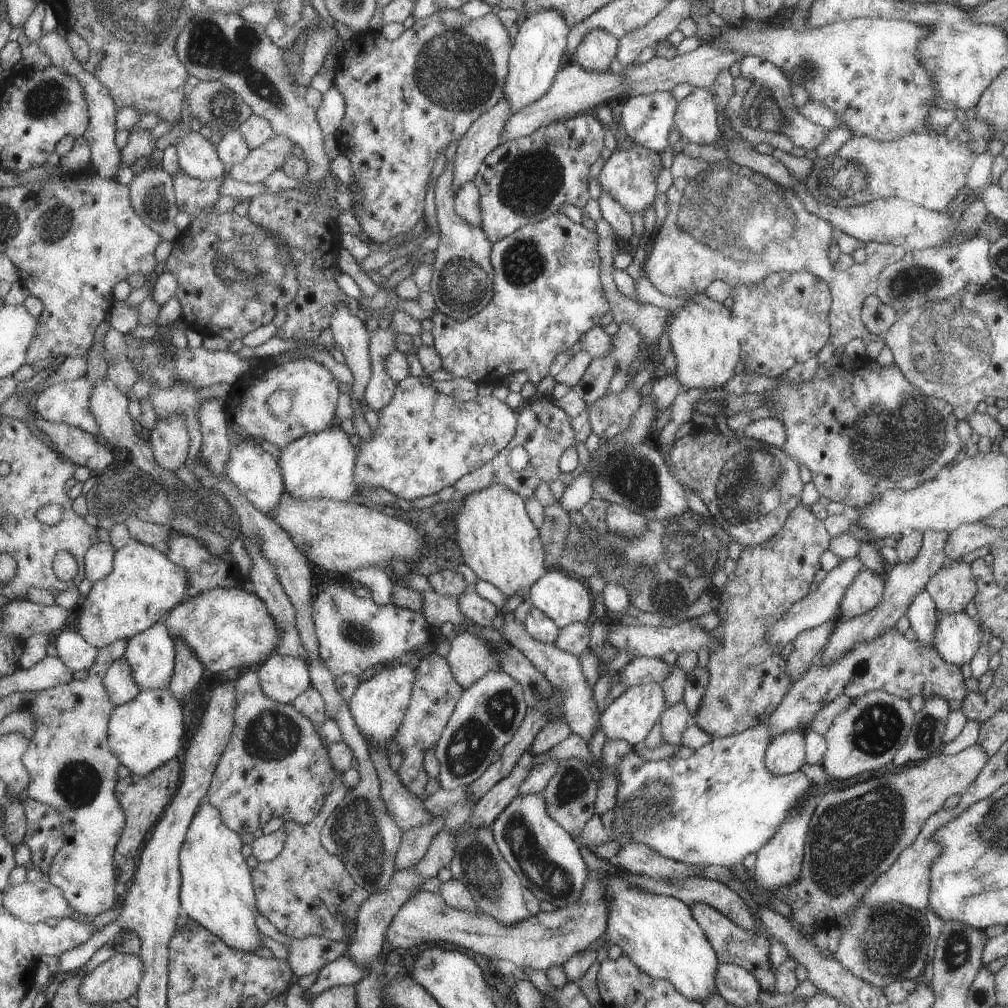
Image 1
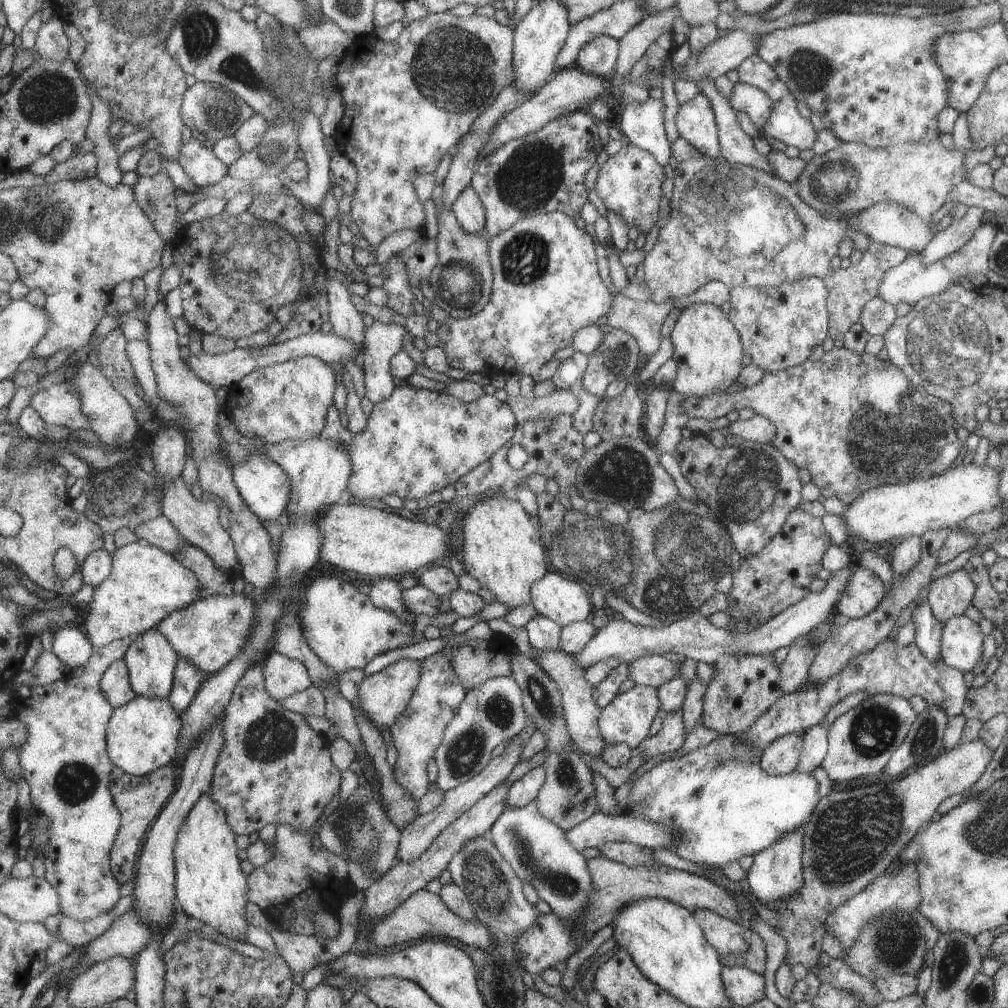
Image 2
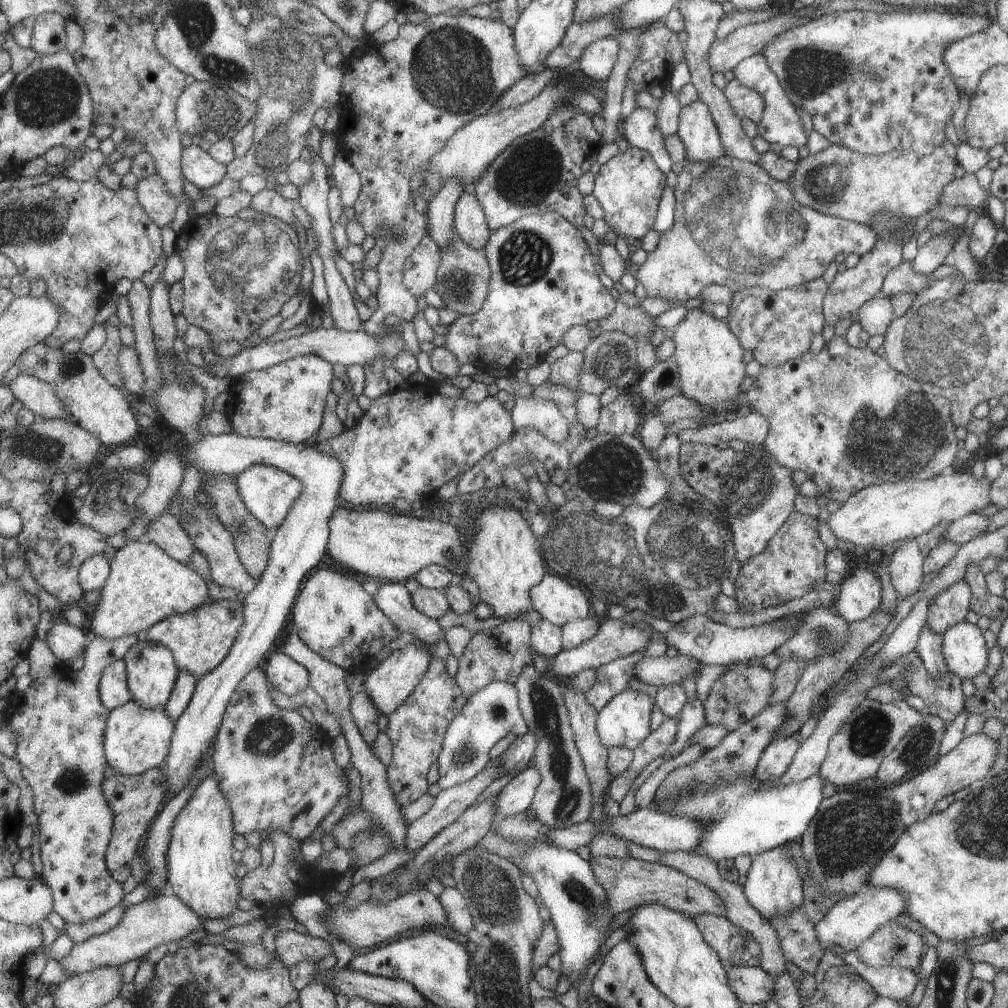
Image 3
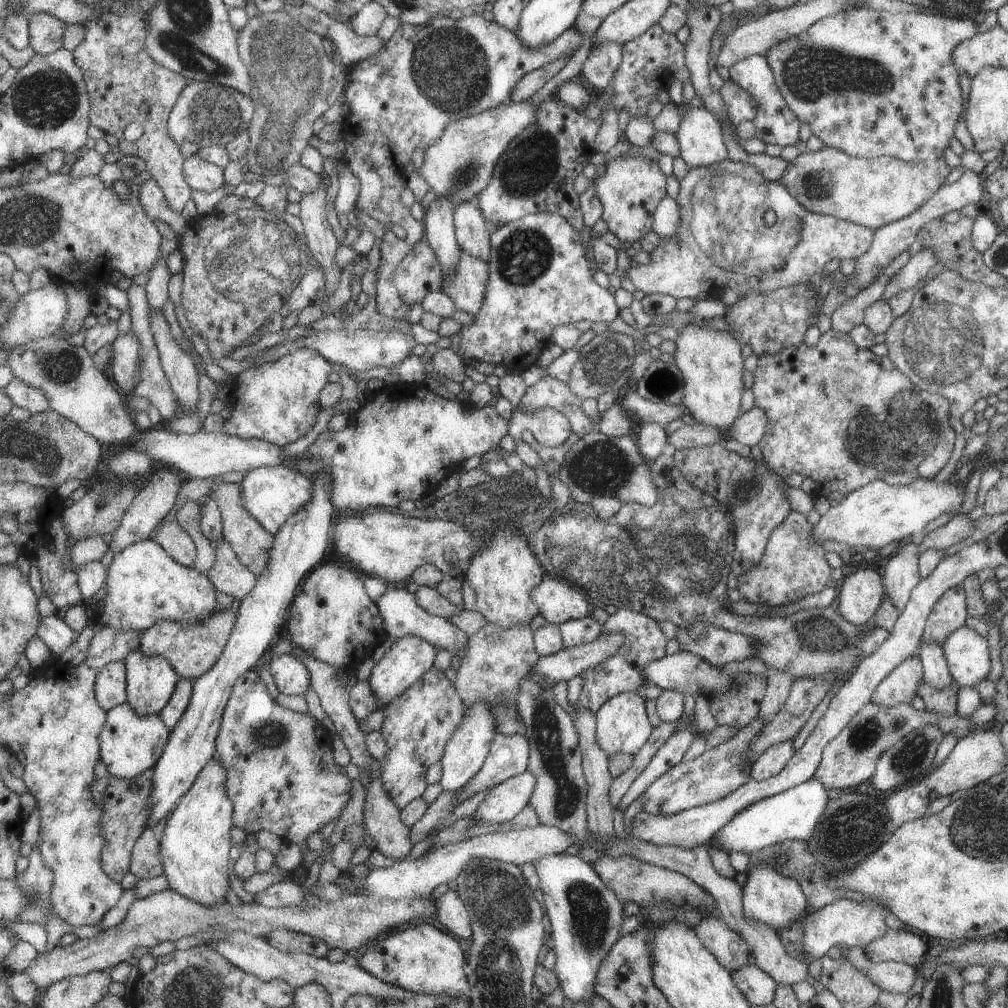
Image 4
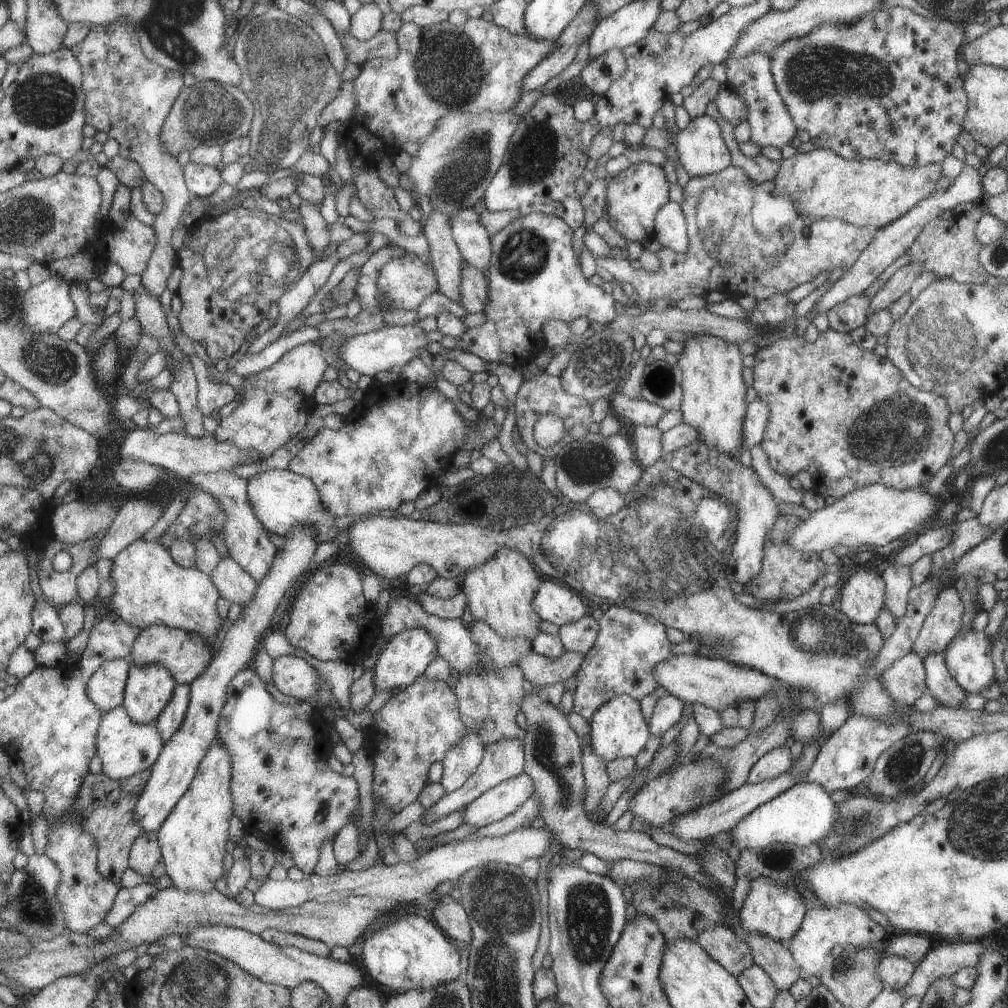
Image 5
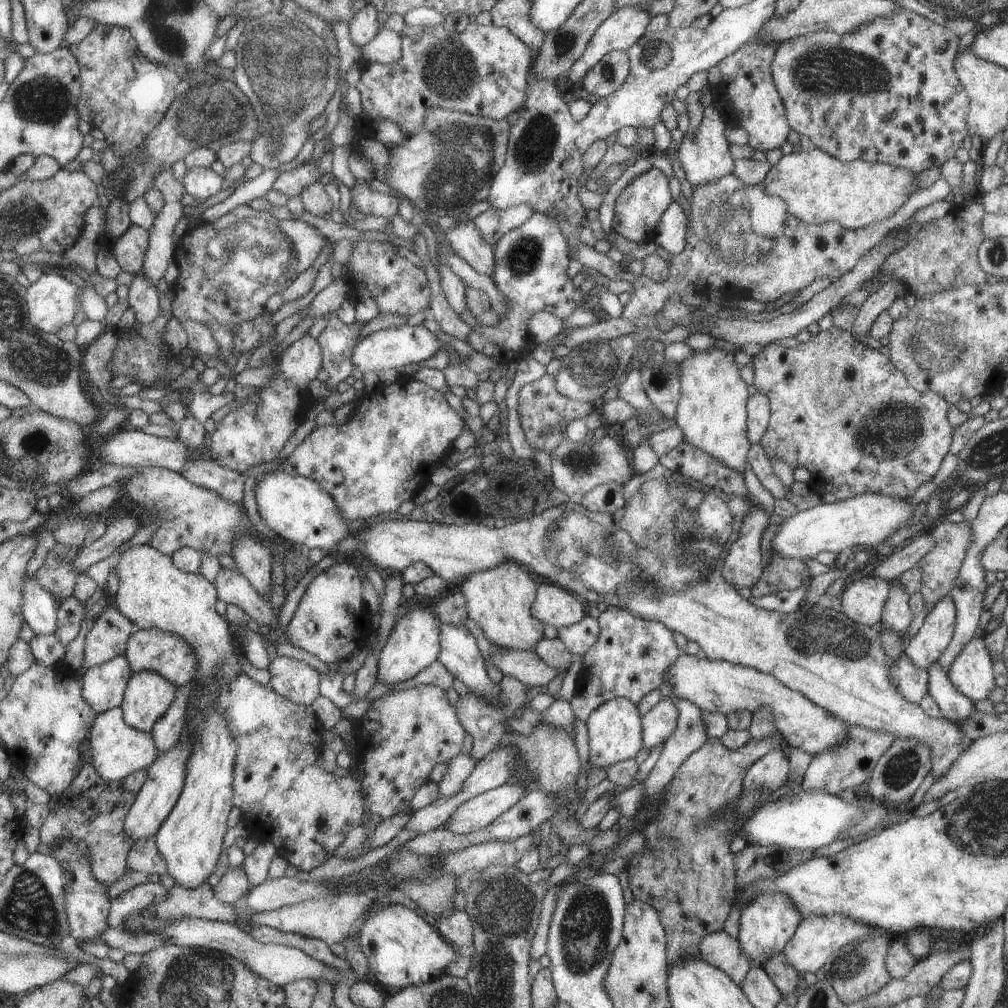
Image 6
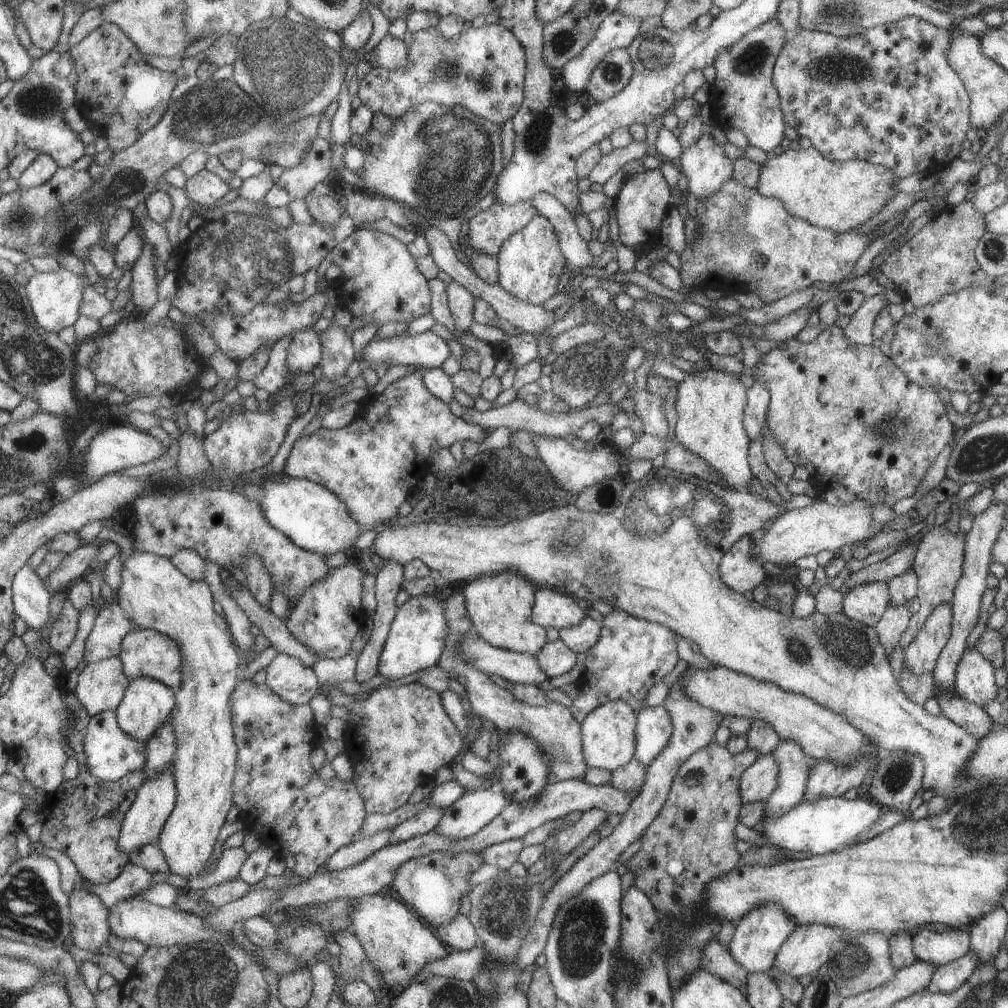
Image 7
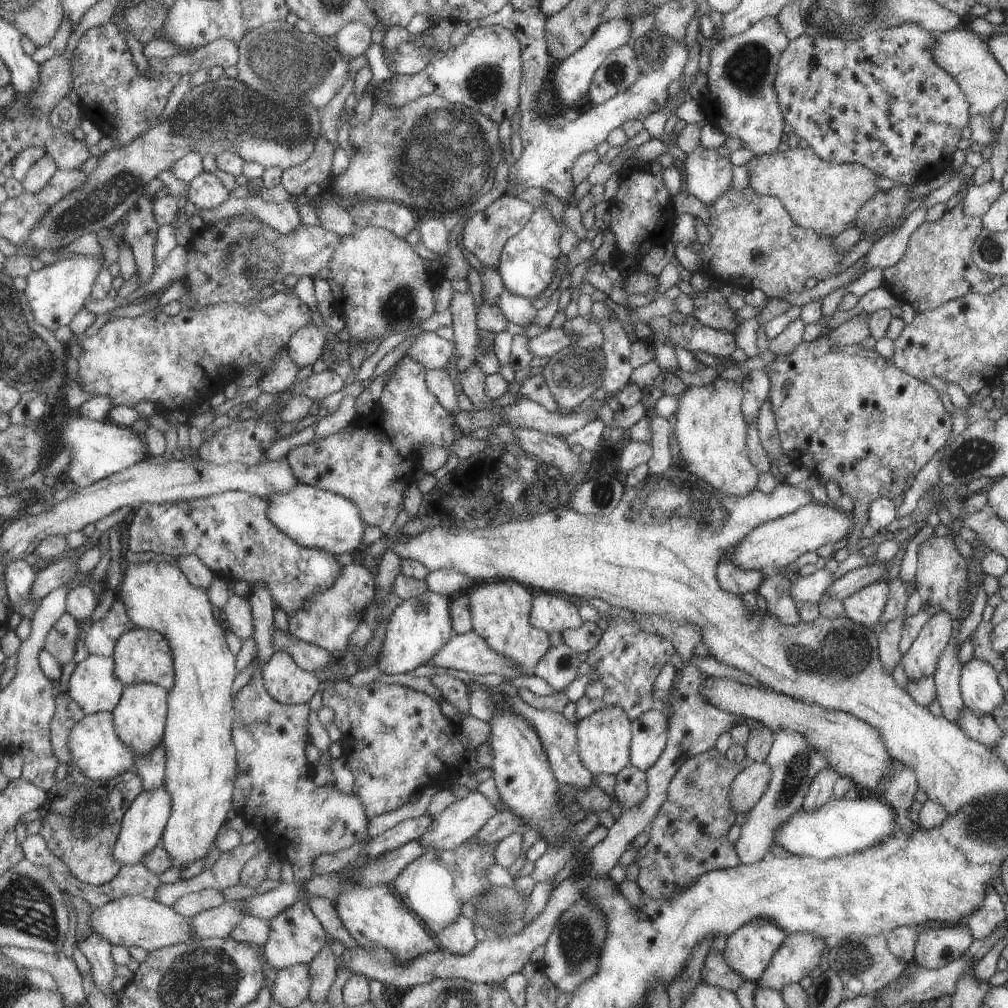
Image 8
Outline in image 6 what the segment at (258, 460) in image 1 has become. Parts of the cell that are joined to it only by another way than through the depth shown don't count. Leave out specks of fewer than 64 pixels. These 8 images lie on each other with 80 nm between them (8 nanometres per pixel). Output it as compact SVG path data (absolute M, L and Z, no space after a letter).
M279 469L265 473L254 487L257 512L266 526L287 543L303 548L322 548L333 555L331 548L347 534L347 526L334 499L314 480L287 474Z

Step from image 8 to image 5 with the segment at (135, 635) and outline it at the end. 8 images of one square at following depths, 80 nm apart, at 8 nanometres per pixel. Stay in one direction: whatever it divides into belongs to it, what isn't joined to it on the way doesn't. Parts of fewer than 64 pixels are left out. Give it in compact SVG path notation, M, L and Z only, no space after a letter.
M153 625L143 629L137 637L131 658L138 665L159 663L166 666L174 674L176 683L190 684L194 678L205 672L215 652L197 633L190 633L167 625Z

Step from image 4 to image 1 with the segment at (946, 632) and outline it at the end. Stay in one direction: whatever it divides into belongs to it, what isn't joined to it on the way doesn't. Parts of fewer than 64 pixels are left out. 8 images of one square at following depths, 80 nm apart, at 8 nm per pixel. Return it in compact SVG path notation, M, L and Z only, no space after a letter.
M961 559L943 564L927 581L925 589L931 595L941 616L963 611L977 590L970 564Z

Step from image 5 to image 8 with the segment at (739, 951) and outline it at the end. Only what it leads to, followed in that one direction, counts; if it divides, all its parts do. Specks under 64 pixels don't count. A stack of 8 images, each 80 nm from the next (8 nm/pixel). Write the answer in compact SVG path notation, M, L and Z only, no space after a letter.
M715 951L706 954L701 975L704 983L723 987L725 990L730 991L735 991L744 982L744 978L740 974L737 974L732 968L729 968L722 953Z

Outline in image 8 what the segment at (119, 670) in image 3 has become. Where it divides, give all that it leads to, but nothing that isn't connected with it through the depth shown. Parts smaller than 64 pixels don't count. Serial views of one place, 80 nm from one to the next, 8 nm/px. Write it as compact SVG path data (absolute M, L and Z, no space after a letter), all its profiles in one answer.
M89 655L74 670L67 693L79 704L85 716L118 708L126 684L115 674L112 657Z

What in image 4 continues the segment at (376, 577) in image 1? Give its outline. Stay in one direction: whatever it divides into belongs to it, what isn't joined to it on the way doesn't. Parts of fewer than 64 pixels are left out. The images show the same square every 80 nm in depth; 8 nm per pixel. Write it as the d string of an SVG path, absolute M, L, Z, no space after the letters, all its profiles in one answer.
M387 587L384 592L375 599L379 610L382 612L384 623L386 624L387 636L399 638L405 635L419 637L425 642L432 644L437 650L445 649L455 652L460 658L466 651L468 636L459 630L451 621L427 614L422 608L417 606L413 593L409 593L405 588Z

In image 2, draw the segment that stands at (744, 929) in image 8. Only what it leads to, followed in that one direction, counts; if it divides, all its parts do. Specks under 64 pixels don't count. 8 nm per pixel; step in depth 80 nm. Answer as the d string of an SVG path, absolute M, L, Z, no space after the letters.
M801 826L793 832L785 833L773 844L752 855L752 865L747 871L747 884L749 886L747 894L756 904L763 904L764 910L766 910L765 904L779 900L779 898L784 902L787 897L794 895L802 888L803 833L804 826Z

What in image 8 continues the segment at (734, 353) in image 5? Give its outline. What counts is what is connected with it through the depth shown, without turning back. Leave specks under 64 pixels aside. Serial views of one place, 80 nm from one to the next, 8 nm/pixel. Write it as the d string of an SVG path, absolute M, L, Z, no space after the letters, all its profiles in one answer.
M715 377L704 386L687 386L686 390L677 395L678 405L675 409L675 424L672 432L677 439L683 470L705 481L719 494L738 497L749 494L755 489L759 474L749 462L746 449L746 421L742 417L743 390L735 381Z

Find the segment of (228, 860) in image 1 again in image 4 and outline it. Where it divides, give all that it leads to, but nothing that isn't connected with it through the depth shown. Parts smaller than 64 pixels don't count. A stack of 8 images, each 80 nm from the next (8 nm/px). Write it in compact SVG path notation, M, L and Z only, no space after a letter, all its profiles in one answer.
M214 751L214 756L198 772L190 789L164 821L161 854L170 888L206 907L223 903L227 890L231 801L226 794L225 782L226 770L218 759L218 752Z

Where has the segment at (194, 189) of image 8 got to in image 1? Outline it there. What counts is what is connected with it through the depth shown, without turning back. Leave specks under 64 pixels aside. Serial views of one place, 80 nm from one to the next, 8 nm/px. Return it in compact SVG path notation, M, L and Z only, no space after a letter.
M191 130L181 133L180 137L176 139L174 148L176 150L178 168L193 178L208 181L223 177L227 173L227 168L222 163L222 159L218 157L217 147L213 146L208 139L205 139L196 131Z

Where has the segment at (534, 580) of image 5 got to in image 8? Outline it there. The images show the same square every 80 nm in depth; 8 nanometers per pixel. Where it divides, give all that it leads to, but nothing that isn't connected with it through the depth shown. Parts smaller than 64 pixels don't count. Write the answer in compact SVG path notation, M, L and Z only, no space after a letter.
M491 580L474 583L467 591L470 599L471 630L475 631L487 646L510 658L522 672L521 675L531 676L535 665L543 653L550 648L548 633L527 622L531 594L523 588L523 584L512 580Z

